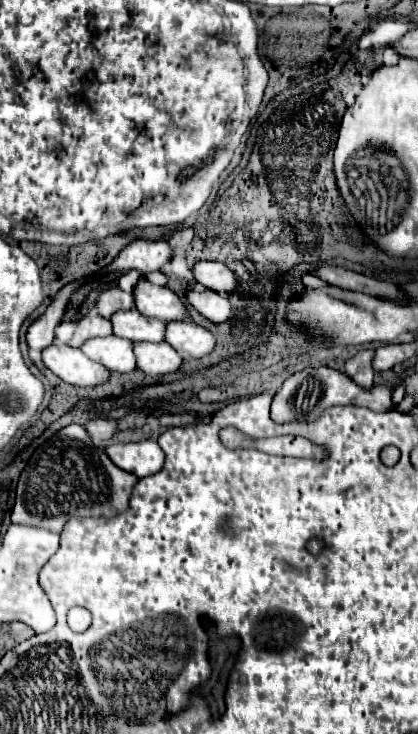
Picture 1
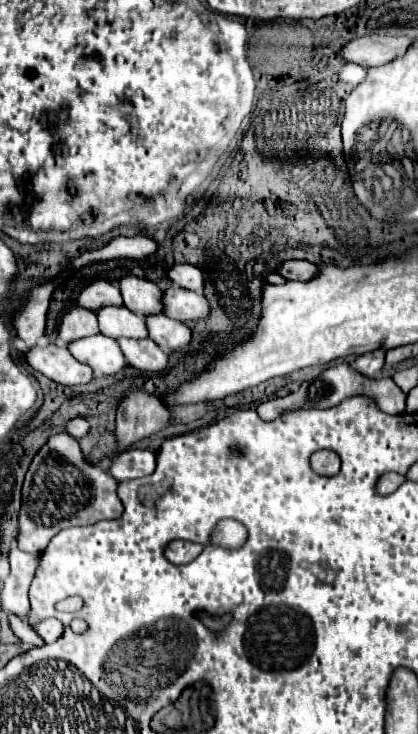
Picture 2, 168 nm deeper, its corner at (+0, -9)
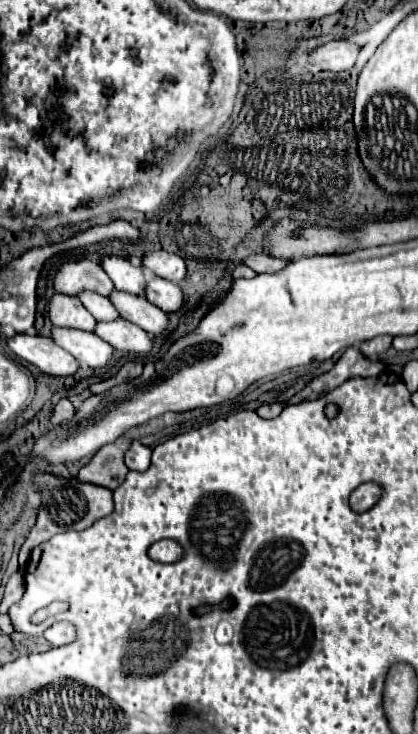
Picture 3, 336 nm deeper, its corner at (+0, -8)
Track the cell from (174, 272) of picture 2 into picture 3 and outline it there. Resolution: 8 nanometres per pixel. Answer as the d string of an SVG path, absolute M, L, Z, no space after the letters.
M166 250L148 252L142 260L142 266L148 268L150 272L154 272L156 276L176 282L176 284L180 284L186 278L186 262L180 256L170 254Z

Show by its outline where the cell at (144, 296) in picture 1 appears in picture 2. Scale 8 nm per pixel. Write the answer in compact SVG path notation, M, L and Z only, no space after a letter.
M136 275L120 277L120 293L124 297L124 305L136 315L162 313L162 307L160 307L162 291L158 289L156 283L144 277L136 277Z

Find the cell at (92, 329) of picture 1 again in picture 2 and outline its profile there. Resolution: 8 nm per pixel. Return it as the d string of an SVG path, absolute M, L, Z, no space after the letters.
M74 307L74 309L64 311L60 325L58 325L58 337L64 343L70 343L82 337L90 337L96 333L100 333L98 323L96 323L96 313L84 307Z

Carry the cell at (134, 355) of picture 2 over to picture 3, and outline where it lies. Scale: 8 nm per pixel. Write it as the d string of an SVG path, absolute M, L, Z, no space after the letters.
M114 320L114 322L98 322L94 330L100 338L104 338L110 346L122 352L130 352L134 356L148 356L152 352L150 336L136 324L128 320Z

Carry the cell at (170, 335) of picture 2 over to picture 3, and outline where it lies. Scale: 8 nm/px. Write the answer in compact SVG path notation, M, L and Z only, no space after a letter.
M114 290L110 300L120 310L120 316L124 320L140 326L152 338L162 334L162 332L166 332L168 326L170 326L168 314L164 314L160 308L150 304L144 296L134 296L134 294L126 294L126 292Z

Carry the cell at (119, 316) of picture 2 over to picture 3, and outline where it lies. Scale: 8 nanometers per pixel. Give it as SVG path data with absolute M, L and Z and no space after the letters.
M84 292L80 294L82 304L88 308L88 312L98 320L98 322L112 322L116 318L120 318L118 310L112 306L112 302L96 292Z

